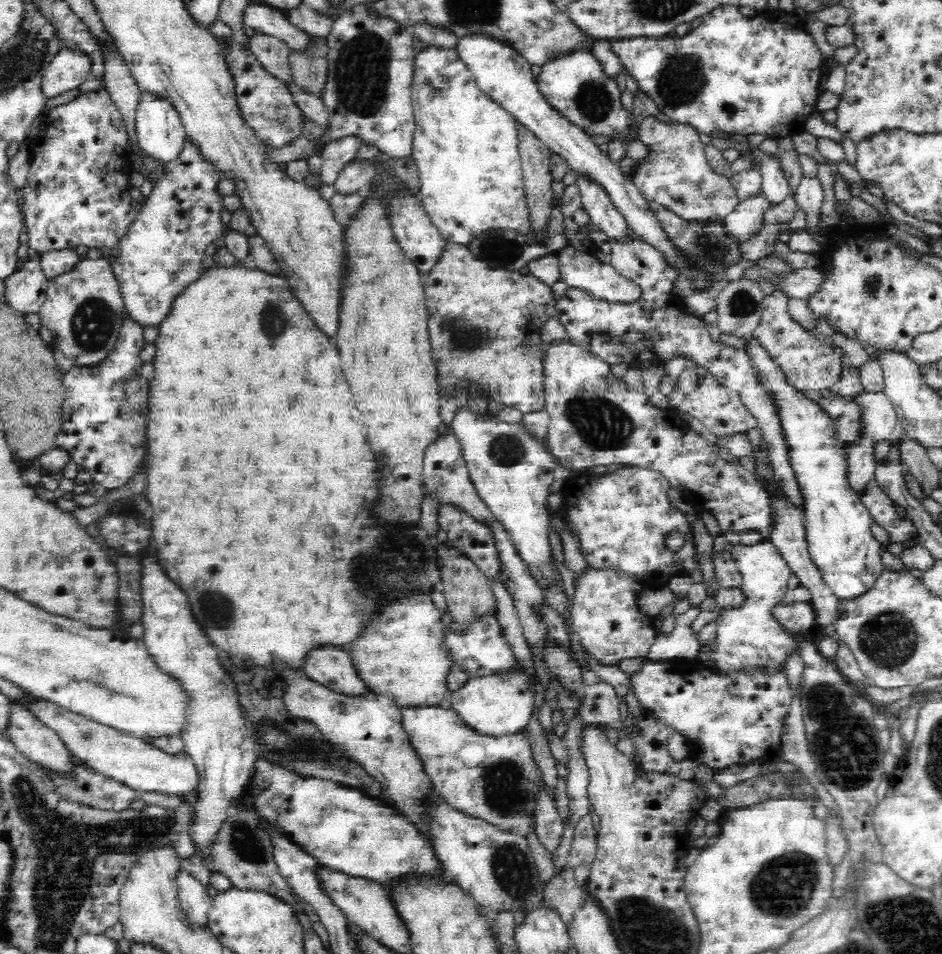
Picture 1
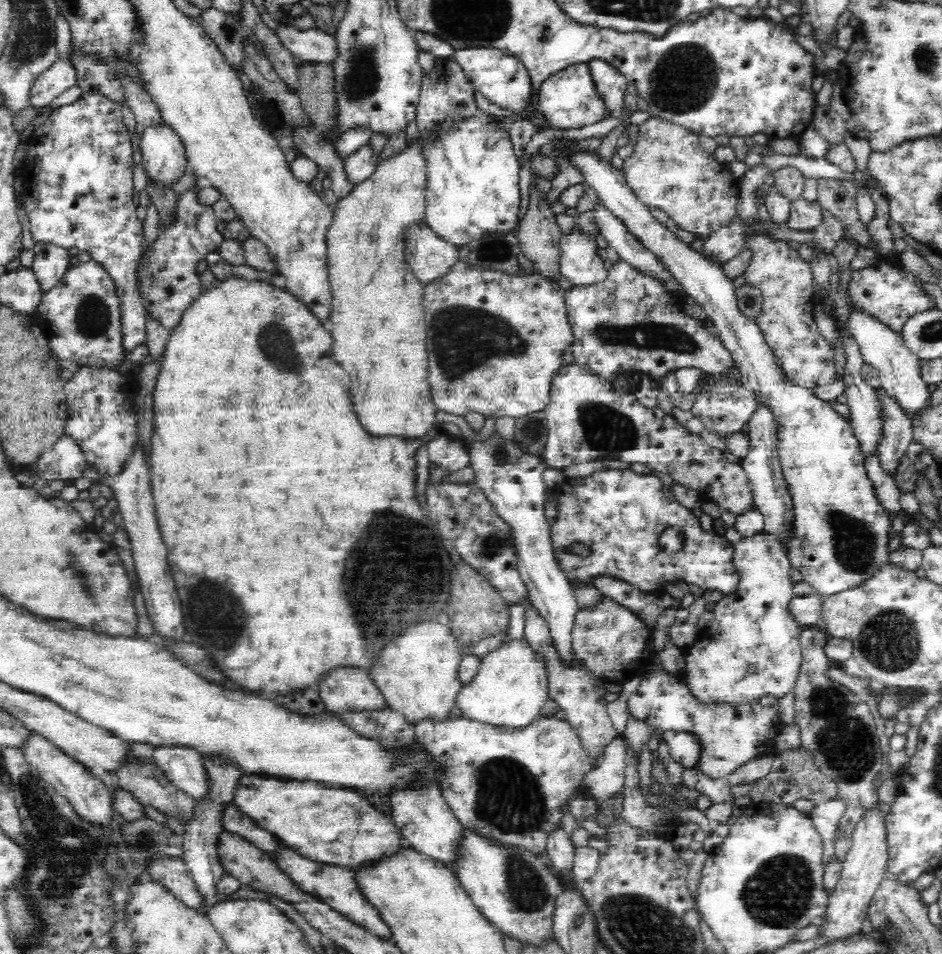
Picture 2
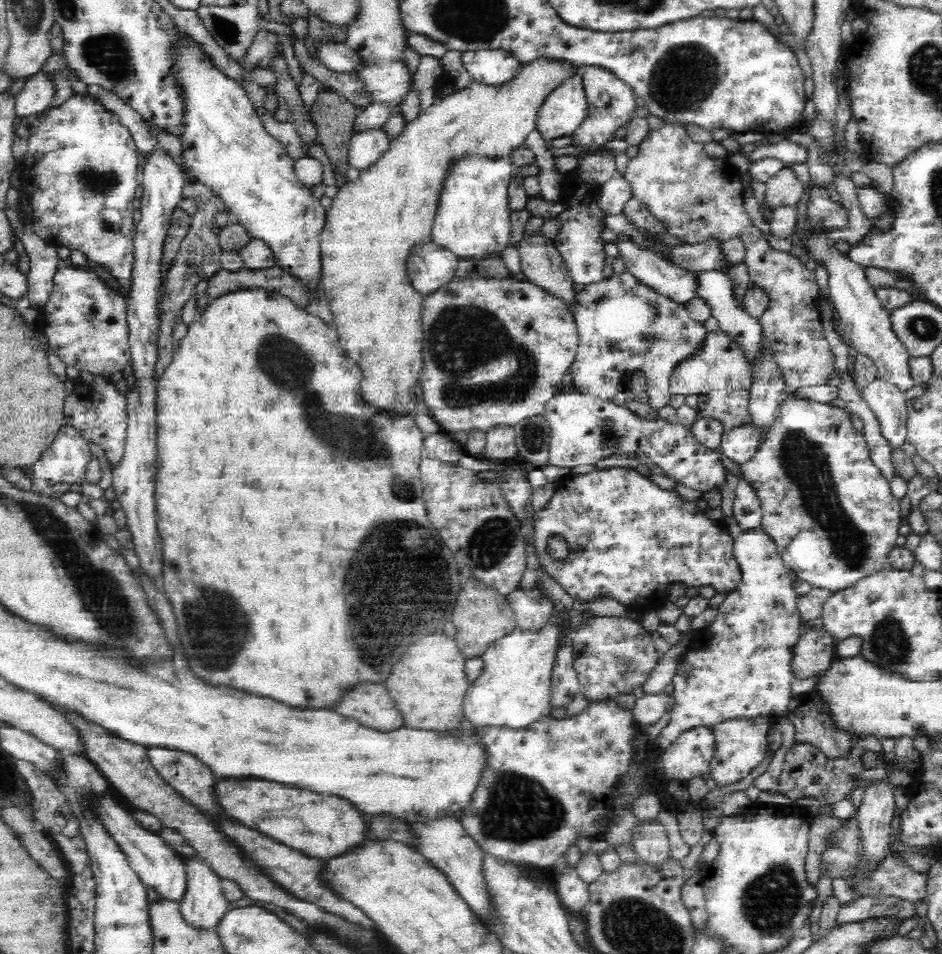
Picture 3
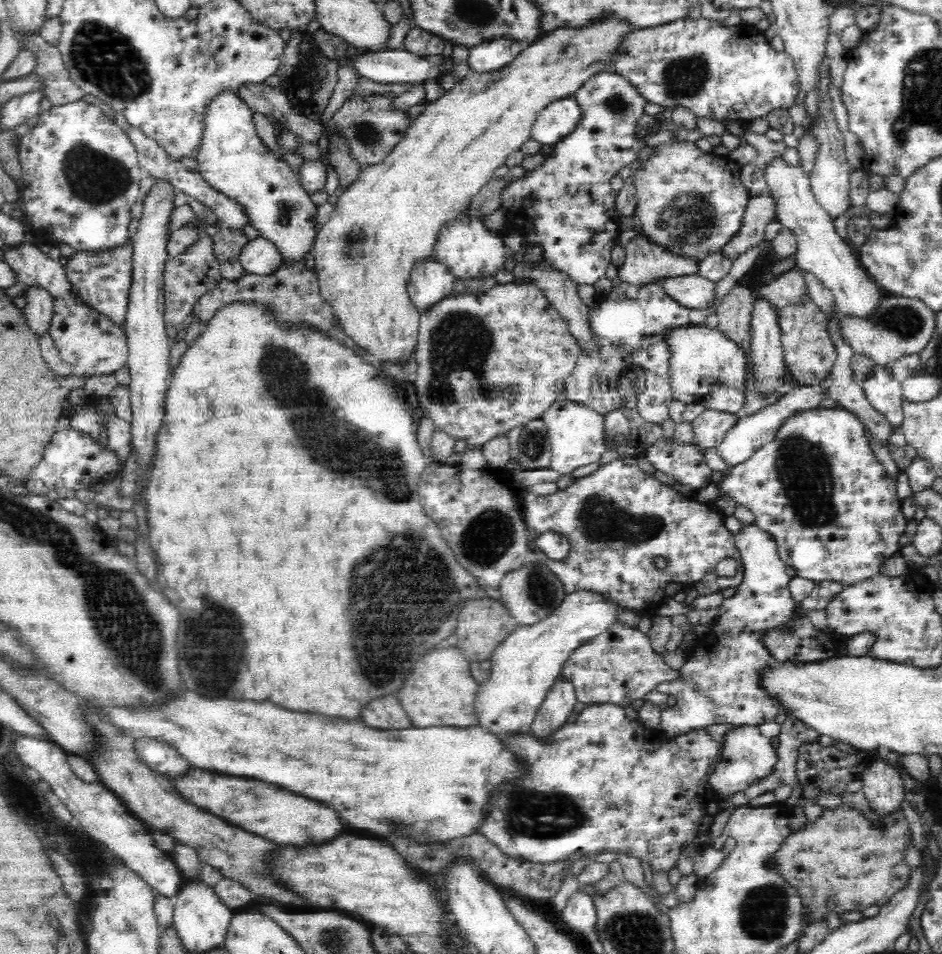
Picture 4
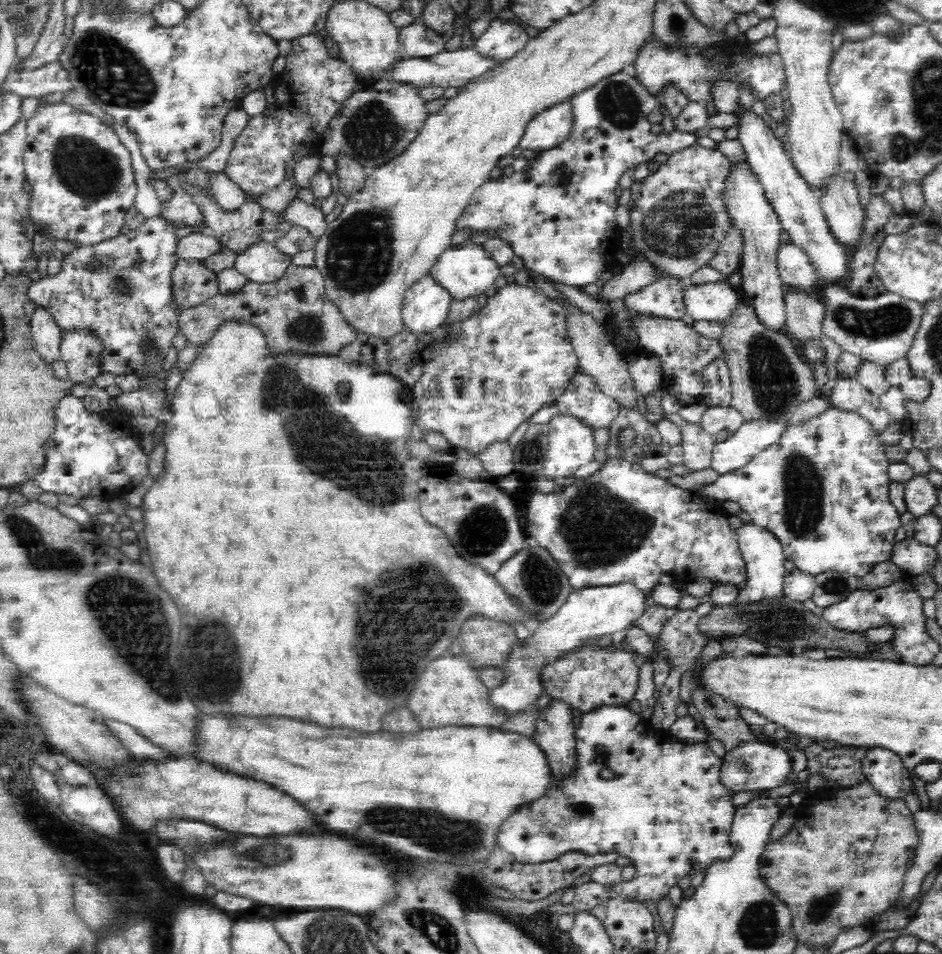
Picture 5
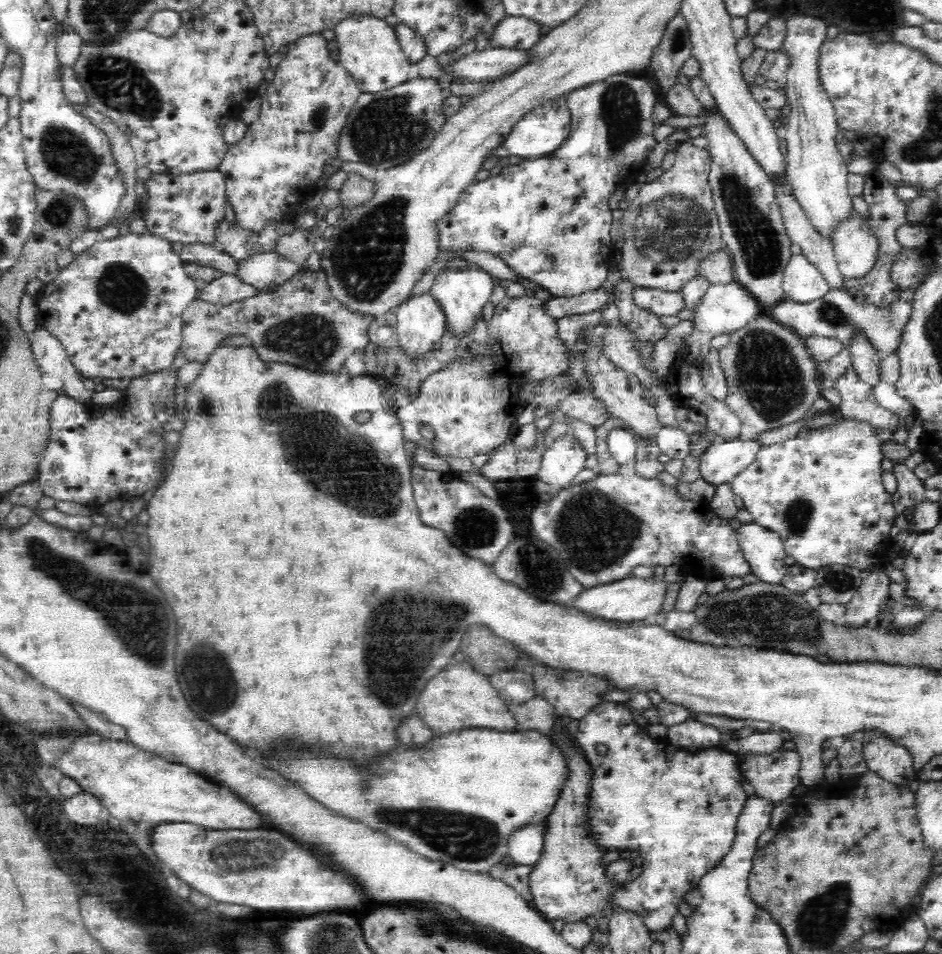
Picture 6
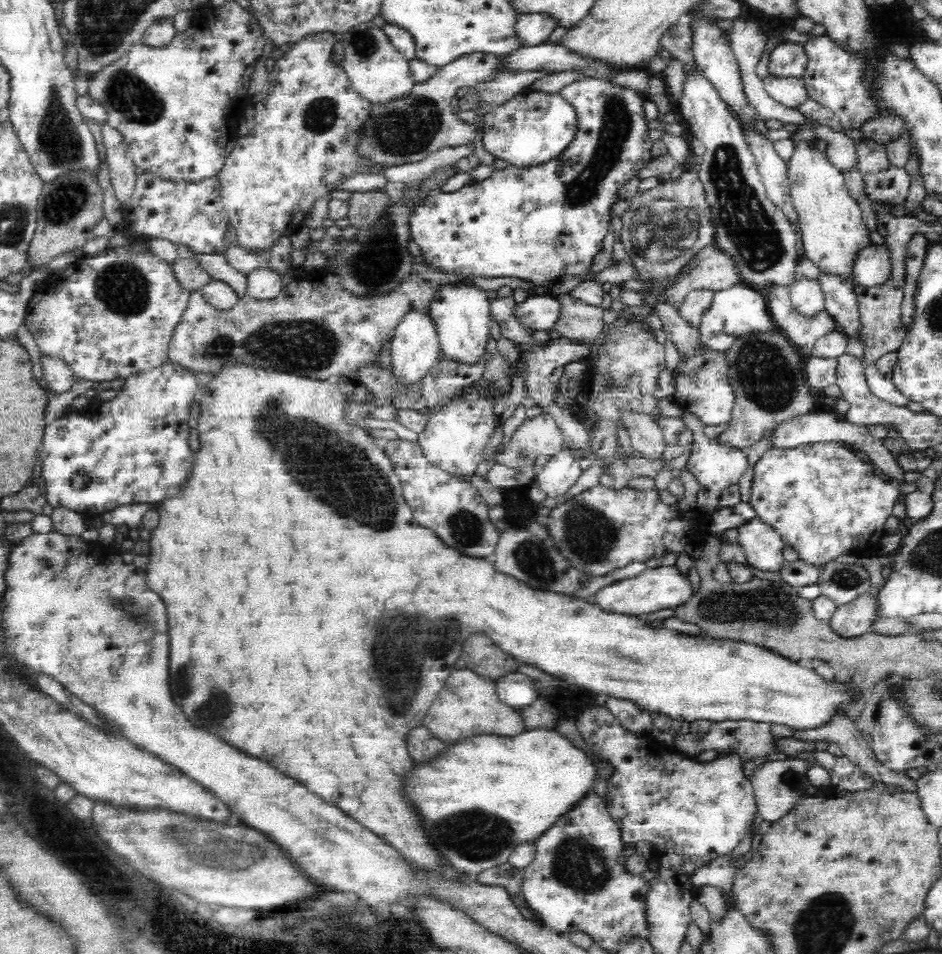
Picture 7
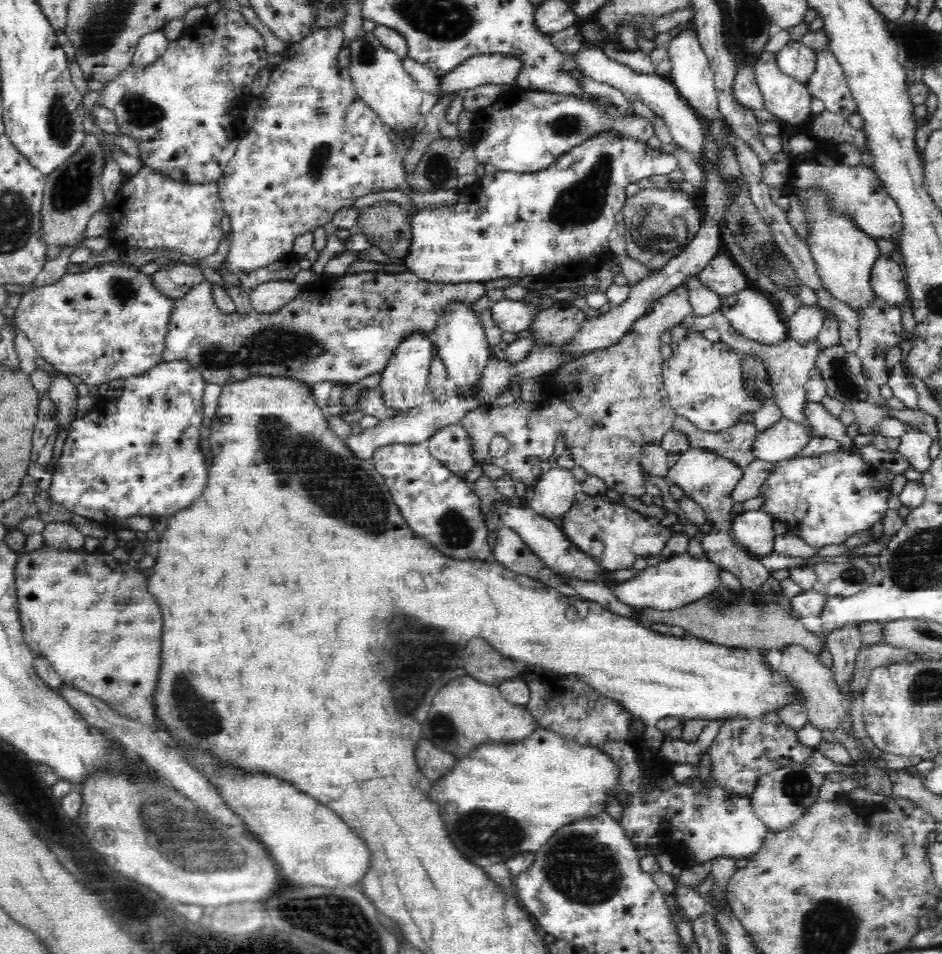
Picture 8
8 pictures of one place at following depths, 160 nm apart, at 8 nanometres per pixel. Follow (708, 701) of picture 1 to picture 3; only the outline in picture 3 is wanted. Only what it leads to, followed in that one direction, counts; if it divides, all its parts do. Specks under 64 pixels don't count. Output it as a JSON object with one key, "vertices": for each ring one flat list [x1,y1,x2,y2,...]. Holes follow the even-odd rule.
{"vertices":[[660,691,644,693,642,698,636,698,636,704,631,709,633,719,640,725,651,725,658,722,662,716,672,714,676,704,673,694],[760,715,752,718,728,719,709,726,714,735,714,752,705,778,709,775,716,782,716,787,735,784,748,777,766,758,768,754,768,735,772,728,776,727,774,715]]}

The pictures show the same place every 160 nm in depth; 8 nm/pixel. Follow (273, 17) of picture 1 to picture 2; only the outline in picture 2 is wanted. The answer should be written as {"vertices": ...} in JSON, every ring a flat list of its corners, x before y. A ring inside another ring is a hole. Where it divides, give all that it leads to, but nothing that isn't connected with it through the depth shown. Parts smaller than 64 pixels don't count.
{"vertices":[[279,23,274,35,280,40,280,45,302,63,332,64,338,54,334,36,320,30,298,30,294,26]]}

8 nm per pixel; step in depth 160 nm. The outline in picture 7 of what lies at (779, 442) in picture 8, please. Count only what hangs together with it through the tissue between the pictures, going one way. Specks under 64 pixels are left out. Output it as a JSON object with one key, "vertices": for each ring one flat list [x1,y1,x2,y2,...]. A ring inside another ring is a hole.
{"vertices":[[820,407,811,413,786,420,768,438,772,446,785,449,805,444,814,444,814,442,842,441,862,452,872,464,880,468,897,486,906,484,906,478,904,478,906,471,898,464,895,456,884,446,884,441,872,437,866,425,852,424,846,418,840,417,833,408]]}

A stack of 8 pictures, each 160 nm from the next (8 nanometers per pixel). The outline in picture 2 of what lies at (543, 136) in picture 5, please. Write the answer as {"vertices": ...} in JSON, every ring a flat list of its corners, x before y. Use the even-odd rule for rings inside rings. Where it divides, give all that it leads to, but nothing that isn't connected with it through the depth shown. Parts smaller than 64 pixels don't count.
{"vertices":[[572,64,547,76,538,92,539,109,552,128,584,128,609,117,608,107,602,93,598,92,589,65]]}

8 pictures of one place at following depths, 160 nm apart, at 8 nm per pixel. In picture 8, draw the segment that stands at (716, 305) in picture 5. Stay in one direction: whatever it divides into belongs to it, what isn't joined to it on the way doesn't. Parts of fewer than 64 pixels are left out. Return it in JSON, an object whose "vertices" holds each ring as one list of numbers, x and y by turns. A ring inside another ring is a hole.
{"vertices":[[746,287,726,296,718,311,741,338,750,339,755,344,778,345,788,337,786,323,778,317,772,302,755,287]]}

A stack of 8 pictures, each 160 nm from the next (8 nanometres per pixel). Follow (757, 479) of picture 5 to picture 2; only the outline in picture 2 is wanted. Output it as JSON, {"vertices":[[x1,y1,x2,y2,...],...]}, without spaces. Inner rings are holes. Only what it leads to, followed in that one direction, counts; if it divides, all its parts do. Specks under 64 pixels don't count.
{"vertices":[[554,140,551,142,554,153,558,152,574,167,586,186,596,190,599,200,620,219,639,241,657,257,663,269,683,288,684,295,695,305,704,308,706,316,719,330,719,339,724,343,736,361,738,382,754,394,756,402,768,408,774,415,778,437,778,459,788,491,794,504,794,538,787,558,793,568,812,585,814,592,823,603,828,596,834,596,860,586,869,580,886,563,889,563,889,531,892,520,884,513,874,495,873,486,865,471,865,458,858,450,858,441,850,423,838,414,831,402,826,402,814,394,814,390,802,388,785,376,774,353,764,340,759,326,746,318,736,305,735,283,731,281,717,262,684,244,672,231,666,228,652,213,650,207,634,193,626,182,624,173,605,160,599,150,584,150,574,140]]}

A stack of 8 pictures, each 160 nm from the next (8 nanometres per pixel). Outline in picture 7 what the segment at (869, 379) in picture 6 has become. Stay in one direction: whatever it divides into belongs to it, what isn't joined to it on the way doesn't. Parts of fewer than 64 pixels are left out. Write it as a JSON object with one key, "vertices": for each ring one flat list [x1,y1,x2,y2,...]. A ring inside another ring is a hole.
{"vertices":[[742,128,742,133,754,154,767,196,784,213,792,230,798,230,800,221,790,196,787,162,778,156,772,141,753,134,749,128],[820,269,818,278,825,297,826,311,834,315,846,338,854,338,862,344,862,319,854,290,855,284,842,275,828,273,824,269]]}

